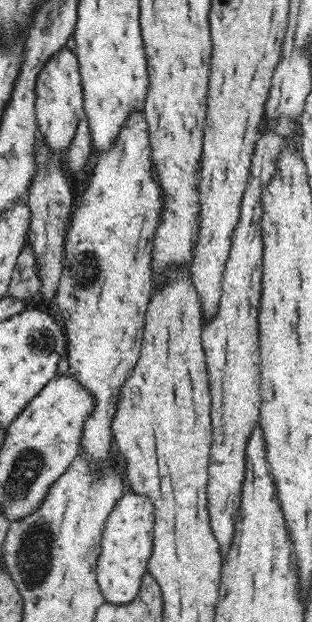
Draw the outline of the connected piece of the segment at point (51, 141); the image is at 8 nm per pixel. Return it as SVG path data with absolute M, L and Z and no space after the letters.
M66 46L57 51L57 55L53 55L41 67L41 71L37 75L35 95L38 133L42 135L46 146L50 147L50 151L63 156L75 137L79 119L84 115L83 85L78 59Z

